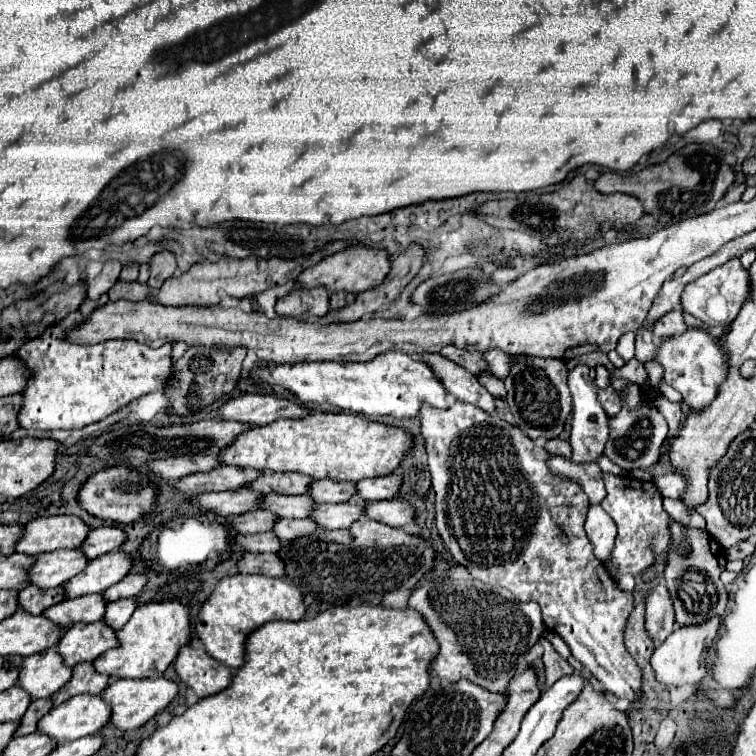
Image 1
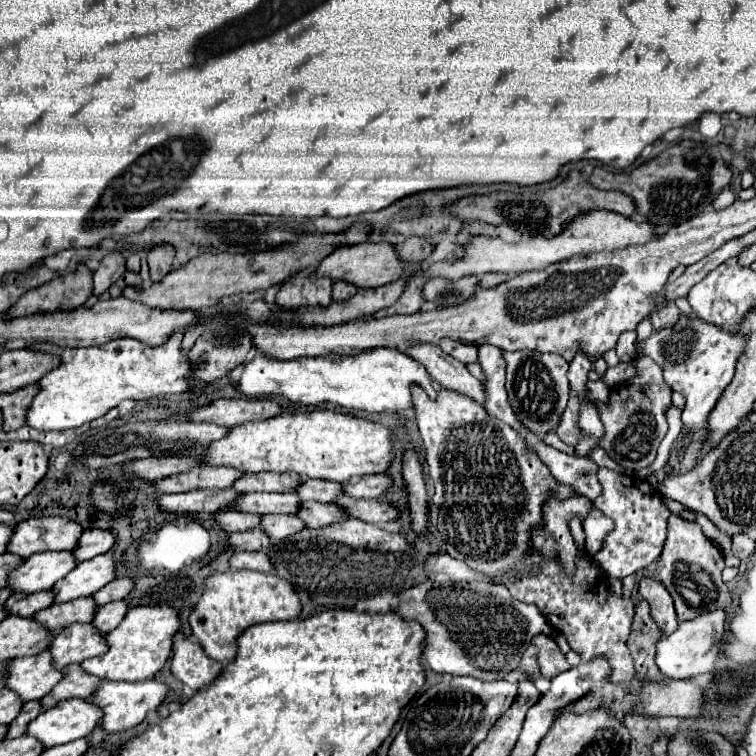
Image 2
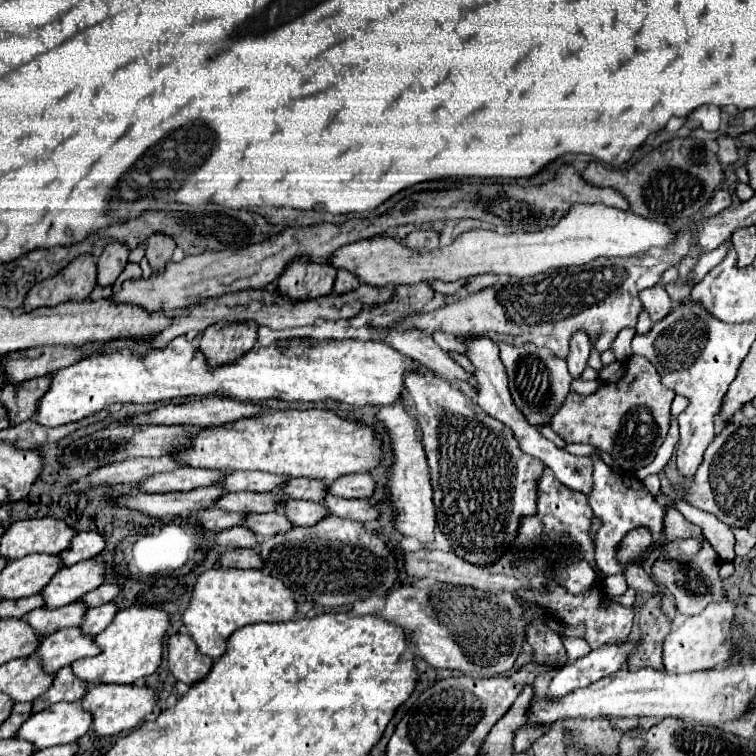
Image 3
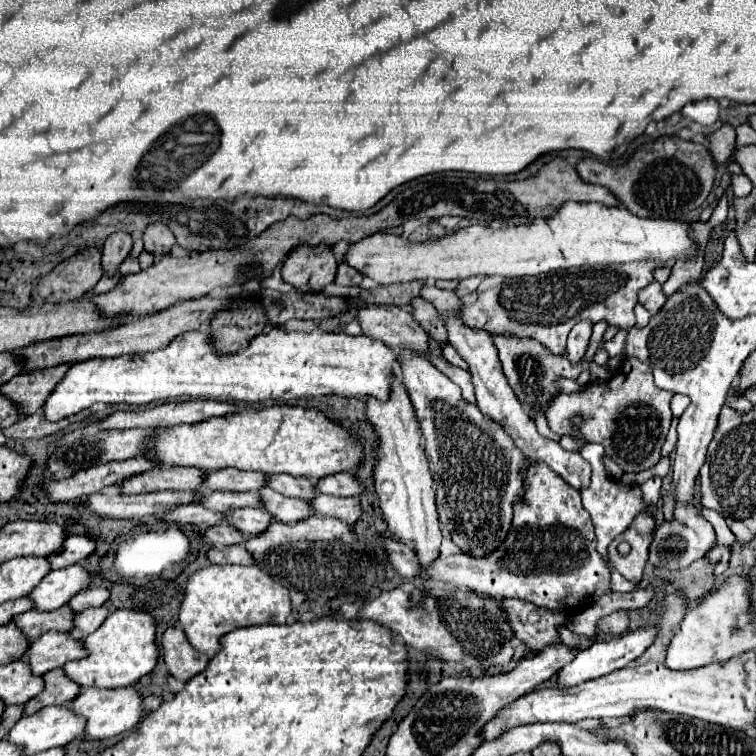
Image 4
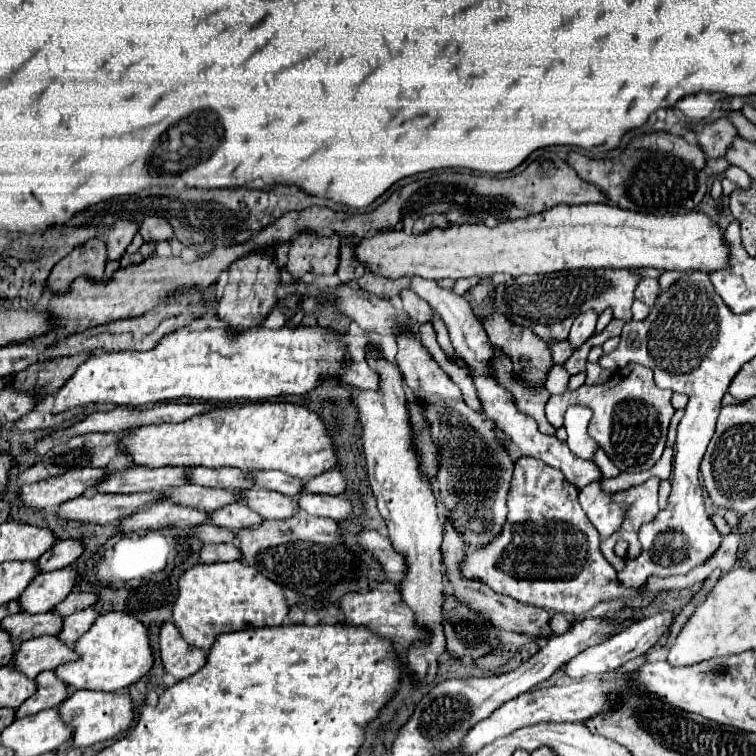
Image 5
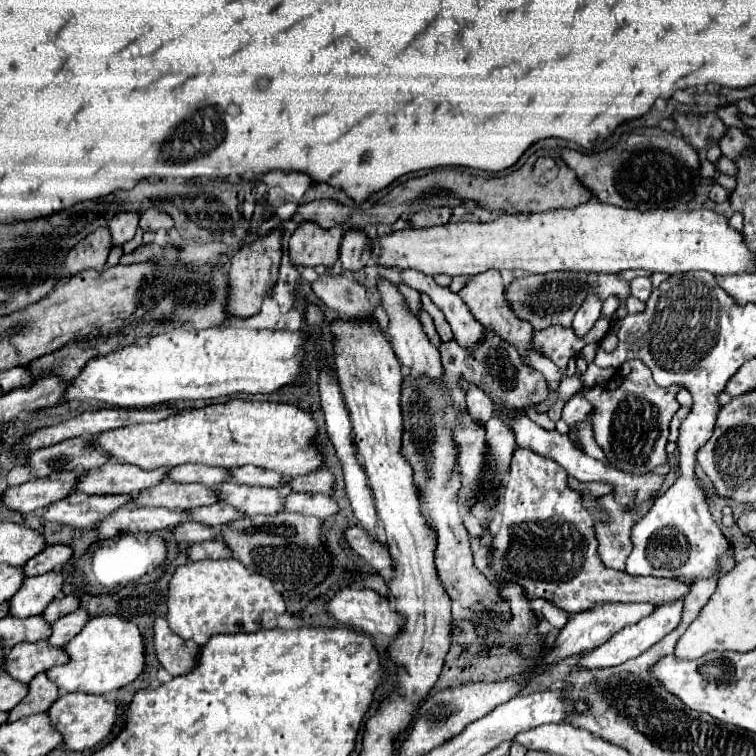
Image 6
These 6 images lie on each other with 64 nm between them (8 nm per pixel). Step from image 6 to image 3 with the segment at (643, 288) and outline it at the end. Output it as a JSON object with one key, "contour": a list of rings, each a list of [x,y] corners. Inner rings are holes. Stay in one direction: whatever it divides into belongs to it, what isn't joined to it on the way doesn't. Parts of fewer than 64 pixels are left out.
{"contour":[[[656,284],[648,290],[642,290],[640,300],[642,300],[646,312],[650,314],[652,322],[658,322],[660,318],[664,318],[664,314],[668,314],[668,310],[672,310],[672,300],[668,298],[662,284]]]}

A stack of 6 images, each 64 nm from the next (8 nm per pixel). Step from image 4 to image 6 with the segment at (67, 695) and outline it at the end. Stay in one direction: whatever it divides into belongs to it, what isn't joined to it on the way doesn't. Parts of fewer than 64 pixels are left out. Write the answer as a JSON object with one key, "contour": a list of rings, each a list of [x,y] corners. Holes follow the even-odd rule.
{"contour":[[[36,674],[34,680],[28,684],[26,698],[14,710],[8,712],[8,722],[16,722],[18,718],[46,712],[48,706],[52,706],[52,702],[56,698],[58,698],[58,690],[48,680],[48,676],[46,674]]]}

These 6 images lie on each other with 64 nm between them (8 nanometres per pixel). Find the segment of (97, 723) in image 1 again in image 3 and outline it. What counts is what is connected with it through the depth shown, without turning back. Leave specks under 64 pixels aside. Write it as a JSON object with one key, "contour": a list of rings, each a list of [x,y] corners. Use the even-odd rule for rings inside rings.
{"contour":[[[60,702],[32,714],[14,738],[28,740],[36,750],[72,744],[90,730],[90,714],[78,702]]]}

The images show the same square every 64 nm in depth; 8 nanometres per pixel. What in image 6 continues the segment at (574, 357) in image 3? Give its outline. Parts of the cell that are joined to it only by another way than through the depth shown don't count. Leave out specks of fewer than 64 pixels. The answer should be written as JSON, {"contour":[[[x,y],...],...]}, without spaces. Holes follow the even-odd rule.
{"contour":[[[588,296],[582,302],[572,322],[572,328],[576,330],[576,334],[586,334],[594,326],[594,322],[600,318],[600,312],[602,312],[602,300],[598,296]]]}

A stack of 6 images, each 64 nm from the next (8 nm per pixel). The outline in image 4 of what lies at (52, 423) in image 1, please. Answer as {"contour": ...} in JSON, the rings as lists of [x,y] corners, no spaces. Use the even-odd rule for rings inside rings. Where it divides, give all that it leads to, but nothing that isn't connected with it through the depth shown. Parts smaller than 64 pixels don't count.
{"contour":[[[272,328],[250,340],[250,344],[234,354],[218,354],[214,340],[208,332],[184,332],[174,338],[166,348],[144,354],[126,354],[114,358],[90,358],[74,364],[64,380],[54,388],[50,398],[44,404],[44,416],[48,420],[60,420],[70,414],[76,414],[84,408],[90,408],[96,402],[106,404],[130,404],[144,406],[160,400],[178,400],[178,398],[202,398],[202,400],[224,400],[224,402],[264,402],[264,400],[290,400],[290,398],[308,398],[322,394],[340,394],[340,396],[376,396],[380,400],[390,394],[390,376],[394,368],[396,352],[392,352],[380,340],[368,336],[348,336],[342,332],[326,332],[314,328],[312,332],[286,332],[284,328]]]}

